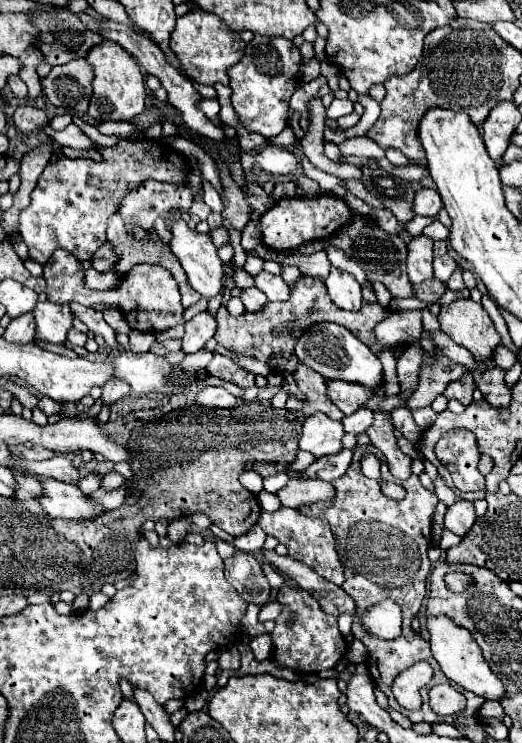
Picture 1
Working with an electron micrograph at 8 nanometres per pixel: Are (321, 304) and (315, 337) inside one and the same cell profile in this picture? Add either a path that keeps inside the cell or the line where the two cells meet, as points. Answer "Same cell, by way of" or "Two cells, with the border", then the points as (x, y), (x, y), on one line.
Two cells, with the border (296, 357), (295, 348), (299, 338), (309, 328), (323, 322), (332, 322), (342, 326), (352, 335), (357, 336), (369, 348)

